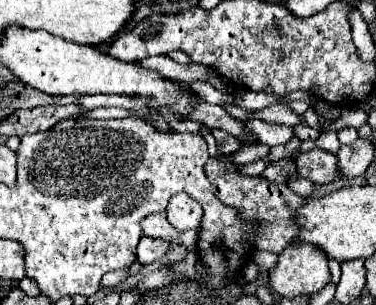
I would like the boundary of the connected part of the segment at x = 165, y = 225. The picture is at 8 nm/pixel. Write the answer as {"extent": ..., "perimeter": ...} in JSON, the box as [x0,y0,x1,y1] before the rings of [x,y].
{"extent":[141,212,175,238],"perimeter":[[[159,212],[159,214],[149,214],[143,218],[141,222],[141,228],[143,228],[143,234],[145,236],[155,236],[155,238],[175,238],[175,228],[167,222],[165,218],[165,212]]]}

